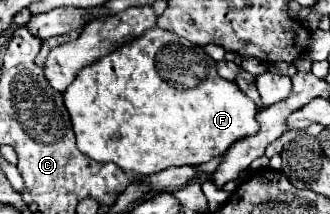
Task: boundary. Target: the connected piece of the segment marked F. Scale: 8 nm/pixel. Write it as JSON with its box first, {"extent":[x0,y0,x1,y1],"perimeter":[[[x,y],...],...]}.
{"extent":[63,29,257,173],"perimeter":[[[149,29],[141,37],[117,47],[93,65],[81,69],[63,93],[81,153],[101,163],[115,163],[131,173],[157,173],[167,167],[201,165],[229,149],[233,141],[257,133],[257,105],[233,83],[217,77],[215,61],[203,51],[163,29]]]}

